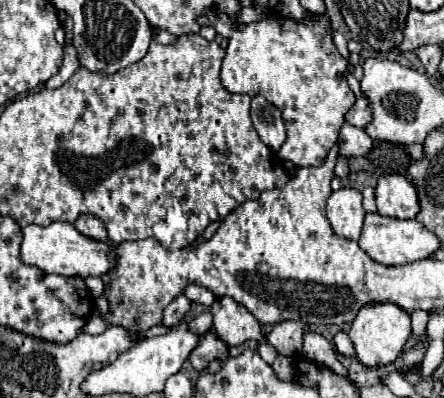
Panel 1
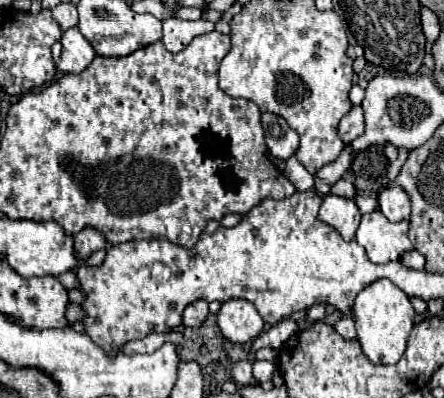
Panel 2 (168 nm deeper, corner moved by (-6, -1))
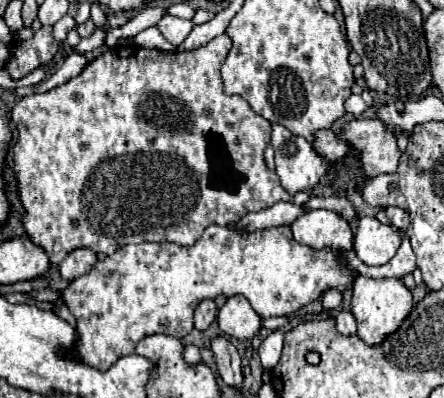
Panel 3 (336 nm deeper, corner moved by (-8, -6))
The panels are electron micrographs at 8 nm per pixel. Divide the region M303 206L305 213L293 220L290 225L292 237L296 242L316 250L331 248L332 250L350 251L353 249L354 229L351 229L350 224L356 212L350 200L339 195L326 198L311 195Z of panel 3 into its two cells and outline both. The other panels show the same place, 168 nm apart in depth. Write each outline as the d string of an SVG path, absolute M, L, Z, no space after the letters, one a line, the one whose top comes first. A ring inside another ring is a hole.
M335 195L332 197L318 197L312 196L306 203L303 204L304 211L317 210L317 209L325 209L336 212L339 216L342 216L344 220L347 220L349 224L352 224L352 220L354 220L354 216L356 216L356 212L354 212L354 208L352 207L352 203L346 197Z
M317 209L305 211L290 225L292 237L299 244L321 250L350 251L353 249L353 231L347 220L334 211Z

